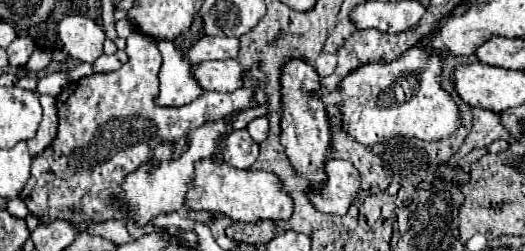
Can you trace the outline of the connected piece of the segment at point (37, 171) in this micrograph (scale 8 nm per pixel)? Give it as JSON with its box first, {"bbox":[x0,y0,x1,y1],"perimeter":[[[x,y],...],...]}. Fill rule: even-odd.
{"bbox":[18,32,256,232],"perimeter":[[[132,32],[126,40],[126,54],[128,62],[110,74],[92,74],[88,78],[80,78],[76,82],[70,82],[62,88],[60,96],[56,98],[58,108],[58,136],[54,142],[32,160],[32,176],[20,190],[18,198],[28,206],[30,214],[40,220],[40,224],[50,224],[54,220],[70,222],[76,232],[84,232],[88,224],[100,224],[110,220],[110,210],[102,206],[102,198],[106,198],[106,190],[114,190],[118,182],[130,170],[136,170],[150,158],[150,150],[158,146],[158,142],[174,142],[178,150],[186,146],[186,134],[192,128],[202,126],[208,120],[222,120],[226,114],[246,110],[256,104],[254,90],[244,86],[236,92],[204,92],[200,98],[196,98],[192,104],[186,104],[182,108],[160,108],[154,106],[154,94],[158,94],[158,72],[162,64],[162,54],[154,40],[144,38],[138,32]]]}

